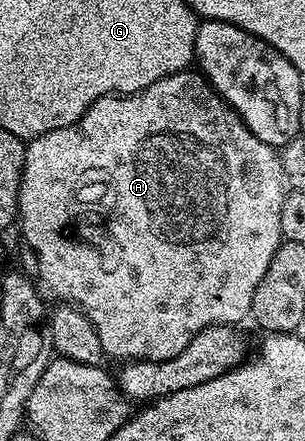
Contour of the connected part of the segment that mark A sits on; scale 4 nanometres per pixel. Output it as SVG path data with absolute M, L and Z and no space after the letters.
M187 69L172 73L134 95L100 97L86 110L84 117L80 117L80 121L29 140L18 190L17 222L20 227L22 223L22 235L38 258L37 278L46 282L47 289L58 301L85 311L88 321L92 321L96 329L96 337L100 337L103 356L110 358L111 355L117 361L168 361L183 351L184 345L188 345L200 329L211 327L214 323L238 325L242 318L245 320L249 316L256 285L260 285L260 277L264 277L268 265L272 265L276 249L284 242L280 209L287 194L278 151L260 141L260 137L244 125L237 111L227 105L205 75Z

